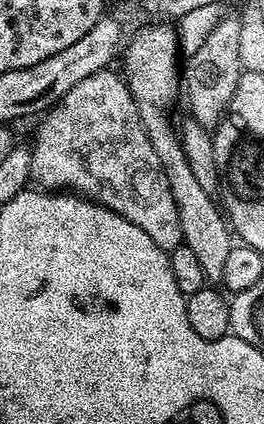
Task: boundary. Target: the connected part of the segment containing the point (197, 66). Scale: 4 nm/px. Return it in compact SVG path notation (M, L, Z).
M220 17L209 36L202 41L201 48L186 59L181 70L181 90L187 94L189 116L197 120L197 124L208 128L219 125L227 110L229 100L233 100L233 92L237 92L237 80L243 75L240 59L240 33L242 24L238 17Z

